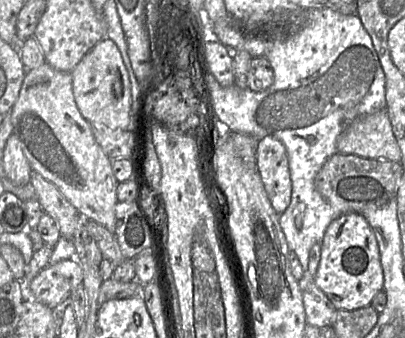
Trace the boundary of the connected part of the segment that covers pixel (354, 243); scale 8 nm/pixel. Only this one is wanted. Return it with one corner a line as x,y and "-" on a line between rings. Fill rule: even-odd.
344,213
328,225
321,242
314,281
337,310
353,311
369,306
376,294
383,290
378,244
372,228
360,213

